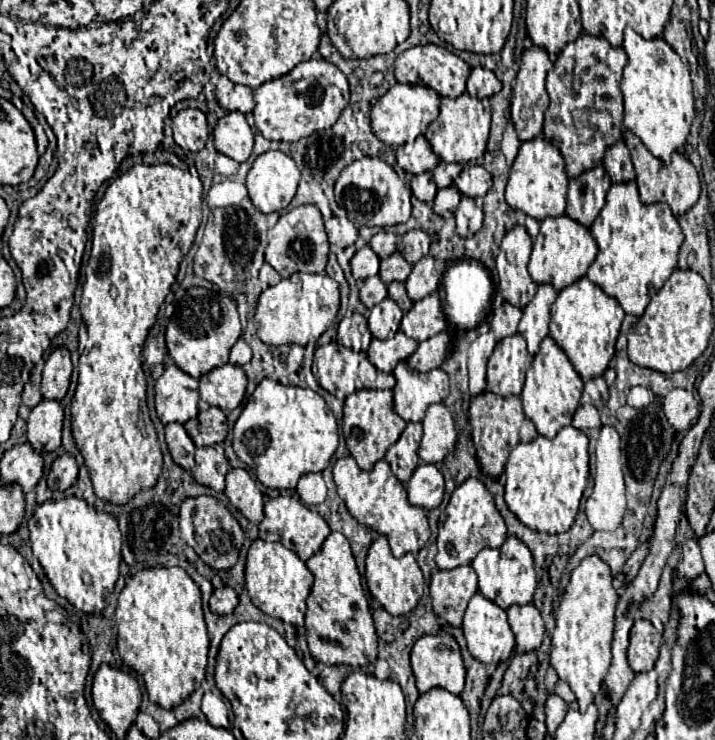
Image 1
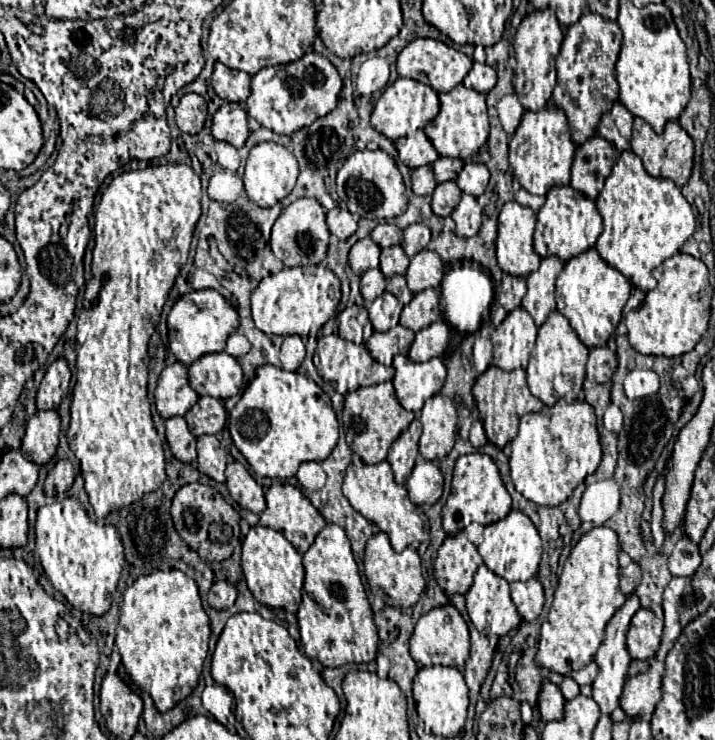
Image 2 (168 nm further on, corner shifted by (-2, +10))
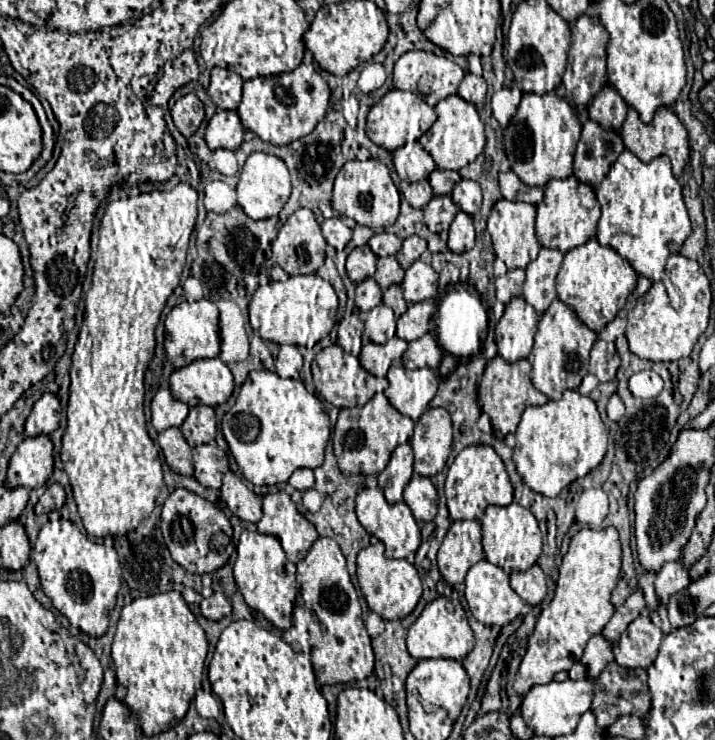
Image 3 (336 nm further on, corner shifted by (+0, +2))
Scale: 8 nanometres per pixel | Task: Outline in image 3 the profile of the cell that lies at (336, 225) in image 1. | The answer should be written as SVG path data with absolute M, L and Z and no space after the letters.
M328 218L322 222L322 234L330 246L342 250L352 240L352 230L340 218Z

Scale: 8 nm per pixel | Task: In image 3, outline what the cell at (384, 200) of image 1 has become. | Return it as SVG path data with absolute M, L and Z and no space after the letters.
M368 158L366 162L360 162L360 160L346 162L334 182L332 208L338 214L356 220L360 226L388 228L390 224L394 224L400 214L400 194L392 182L392 176L386 164L380 162L378 158Z

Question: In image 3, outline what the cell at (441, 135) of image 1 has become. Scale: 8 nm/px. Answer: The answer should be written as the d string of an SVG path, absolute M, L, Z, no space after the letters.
M452 94L444 100L440 100L436 106L438 120L432 124L432 128L420 138L422 148L434 158L436 166L440 170L460 170L476 160L476 156L484 150L486 138L484 138L484 122L478 116L478 110L474 104L468 104L458 94Z

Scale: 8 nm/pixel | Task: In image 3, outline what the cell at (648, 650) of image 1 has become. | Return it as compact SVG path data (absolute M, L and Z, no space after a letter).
M638 616L620 636L614 660L624 668L648 668L658 656L662 632L648 616Z

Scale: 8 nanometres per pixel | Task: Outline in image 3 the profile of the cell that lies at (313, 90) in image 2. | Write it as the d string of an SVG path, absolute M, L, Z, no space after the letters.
M300 64L288 74L252 78L244 82L242 102L238 106L238 116L244 128L252 130L264 142L284 146L298 138L308 136L320 120L328 114L330 106L330 88L328 82L320 76L314 64Z

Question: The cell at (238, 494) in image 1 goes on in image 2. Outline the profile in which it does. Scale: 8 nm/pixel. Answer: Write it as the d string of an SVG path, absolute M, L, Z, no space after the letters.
M230 462L226 466L226 486L230 496L246 510L254 514L262 514L262 500L264 500L264 490L258 486L258 482L252 478L252 474L240 464L240 462Z

